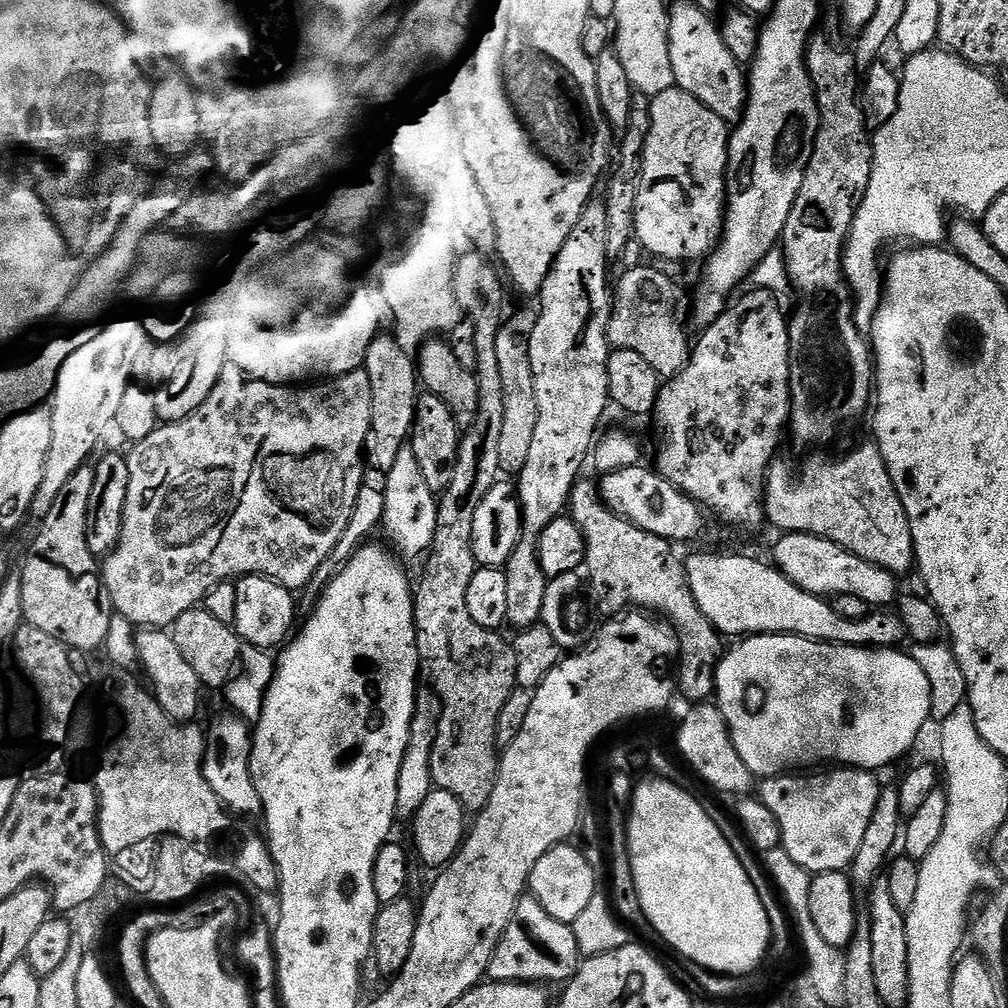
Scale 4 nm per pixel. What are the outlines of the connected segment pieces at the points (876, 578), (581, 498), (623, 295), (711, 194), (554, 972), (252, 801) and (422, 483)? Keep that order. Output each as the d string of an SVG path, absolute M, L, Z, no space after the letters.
M789 532L779 537L776 544L775 567L790 578L802 590L815 596L839 598L841 596L857 596L870 606L876 604L897 603L902 589L899 588L897 577L891 572L876 568L870 562L850 554L842 546L830 542L821 536L811 536L805 532Z
M587 478L581 479L572 492L570 519L582 530L586 542L586 580L595 611L608 616L604 618L616 618L629 610L639 610L667 621L680 636L679 691L684 691L685 698L691 702L707 701L716 691L716 672L726 644L698 608L682 556L680 560L669 541L614 514L604 504L599 487Z
M636 268L633 272L628 272L620 280L620 289L614 292L614 311L612 313L612 322L608 326L608 339L617 349L625 348L634 354L638 354L641 358L646 358L646 362L650 362L650 366L654 366L654 370L662 378L673 378L683 371L686 364L690 360L690 344L688 348L688 320L690 324L690 300L688 304L688 296L676 284L671 284L666 277L660 272L655 272L652 268Z
M673 90L651 101L652 121L642 166L642 186L636 203L635 239L660 260L700 260L711 257L719 245L726 215L729 125L706 110L698 98Z
M525 894L518 902L512 923L508 925L508 931L492 958L490 976L501 984L560 986L575 976L581 963L582 953L571 924L550 918L535 896Z
M236 714L220 716L206 732L206 755L204 757L204 777L214 790L214 794L229 813L252 816L261 811L258 786L252 777L252 738L253 729L249 722Z
M411 447L404 448L402 454L398 456L398 462L394 464L394 470L391 471L384 496L382 531L384 530L385 534L392 539L391 547L401 557L427 557L436 542L440 505L438 496L430 490L426 479L422 476L422 469L418 466L418 459L412 453Z

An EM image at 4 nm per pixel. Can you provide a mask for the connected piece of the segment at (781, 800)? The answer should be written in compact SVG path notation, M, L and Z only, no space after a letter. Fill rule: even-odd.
M837 767L832 772L824 772L821 776L804 776L808 774L785 774L774 776L763 781L758 788L759 799L769 808L784 832L783 849L790 858L811 874L822 872L843 872L851 869L862 842L866 838L866 830L870 826L876 807L880 802L882 784L875 780L871 771L862 768Z

